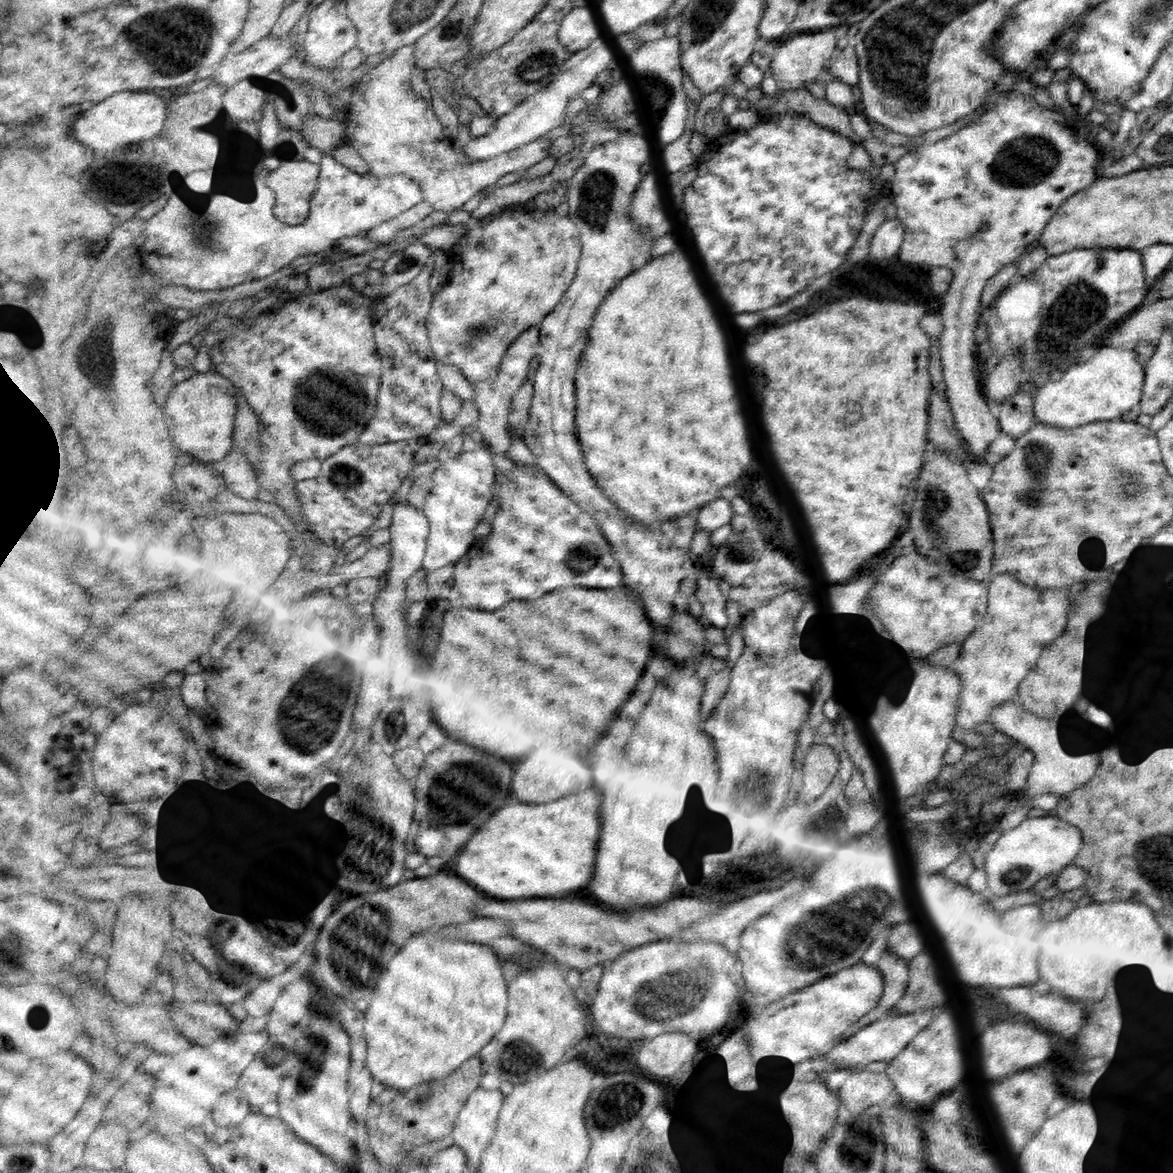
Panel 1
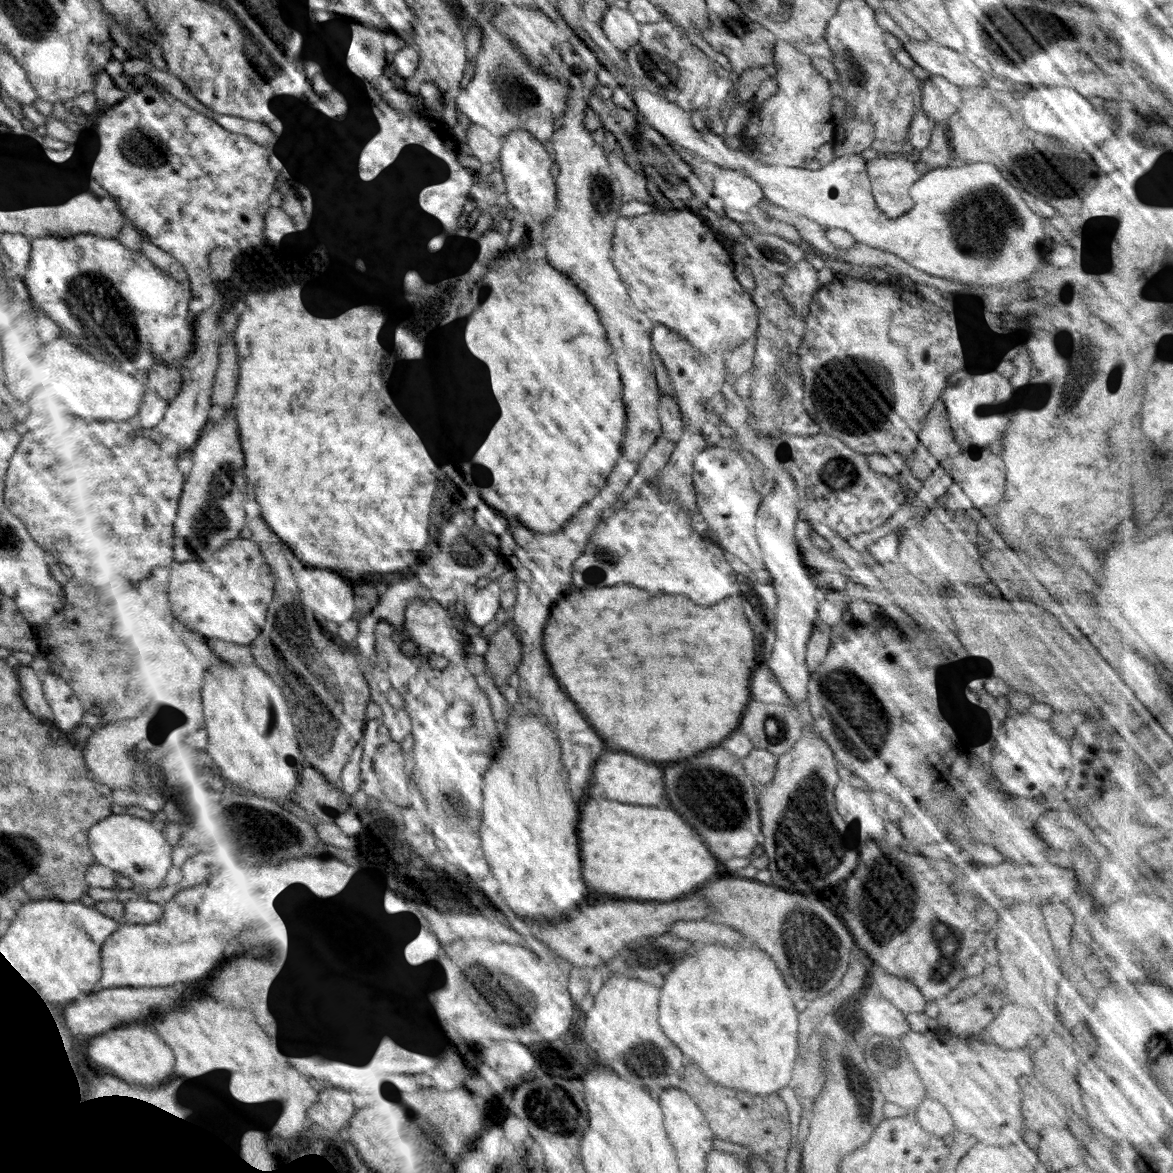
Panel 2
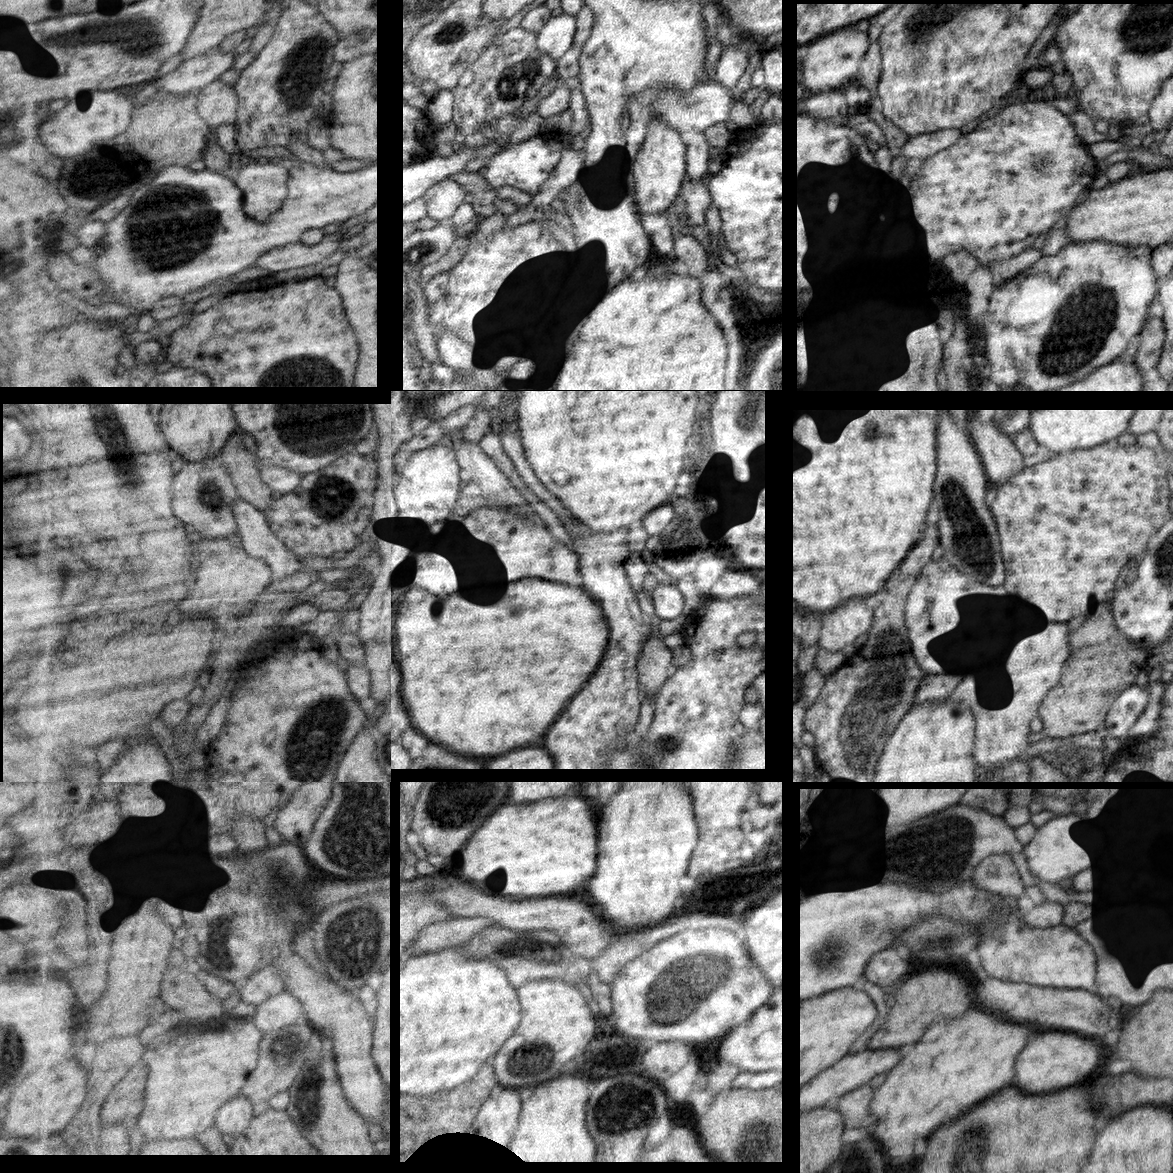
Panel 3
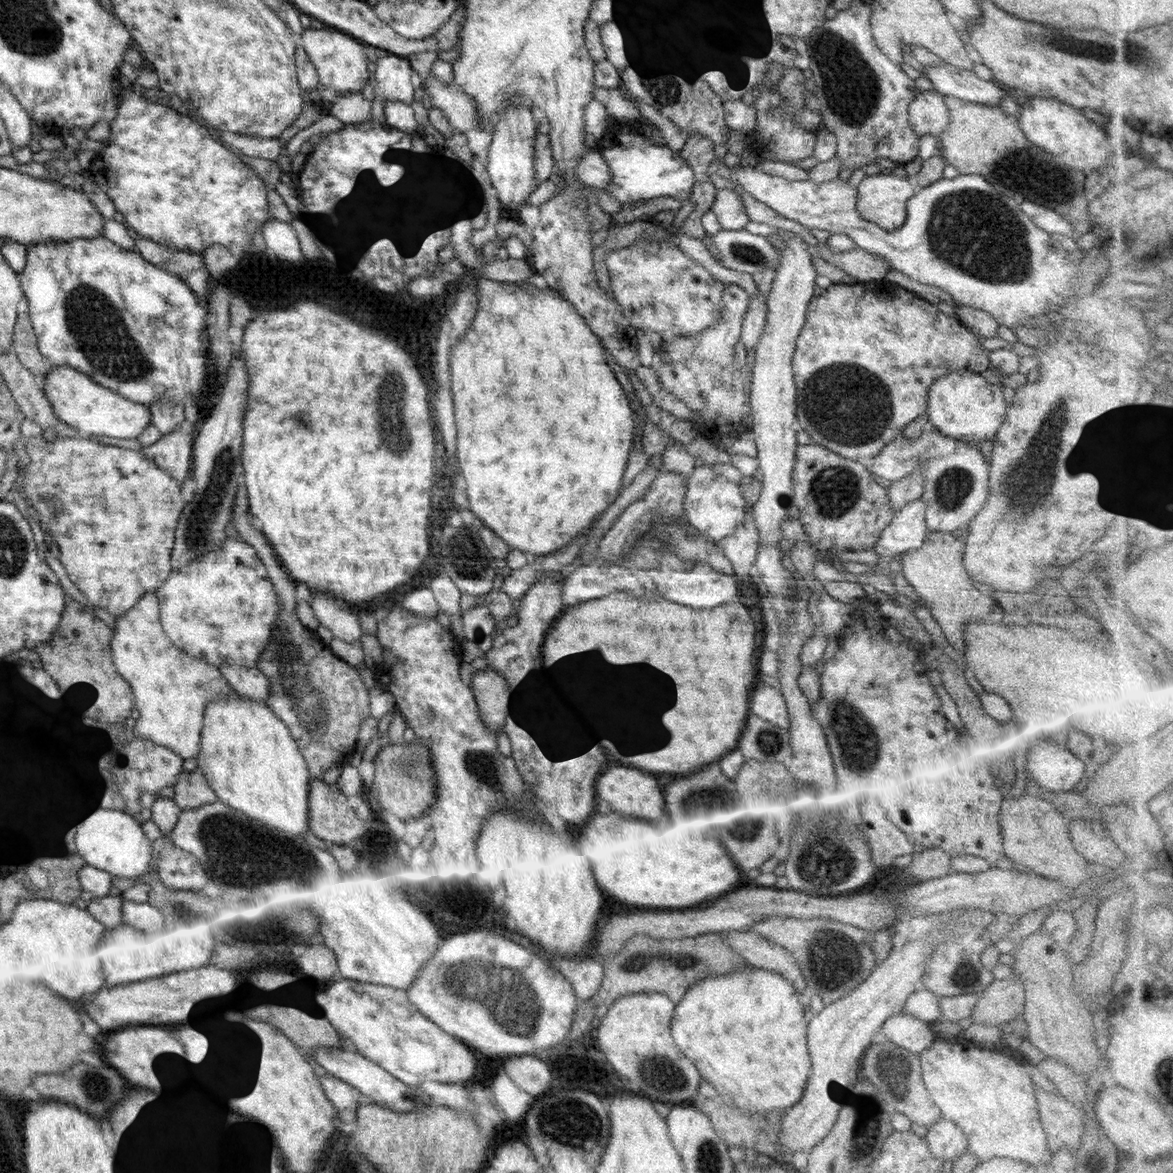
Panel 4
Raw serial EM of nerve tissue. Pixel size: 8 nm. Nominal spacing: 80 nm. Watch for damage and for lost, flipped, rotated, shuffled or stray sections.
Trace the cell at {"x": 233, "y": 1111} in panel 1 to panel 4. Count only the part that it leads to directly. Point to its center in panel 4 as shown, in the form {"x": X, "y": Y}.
{"x": 945, "y": 1139}

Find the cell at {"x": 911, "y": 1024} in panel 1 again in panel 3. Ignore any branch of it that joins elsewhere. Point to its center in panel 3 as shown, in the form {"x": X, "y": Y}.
{"x": 854, "y": 1070}

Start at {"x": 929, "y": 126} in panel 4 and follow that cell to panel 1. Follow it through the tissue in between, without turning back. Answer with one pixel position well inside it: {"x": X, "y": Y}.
{"x": 244, "y": 101}

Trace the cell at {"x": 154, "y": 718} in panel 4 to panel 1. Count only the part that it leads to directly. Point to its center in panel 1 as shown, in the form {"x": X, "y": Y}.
{"x": 1018, "y": 621}

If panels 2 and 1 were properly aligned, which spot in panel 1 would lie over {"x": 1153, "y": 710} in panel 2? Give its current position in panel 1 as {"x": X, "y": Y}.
{"x": 11, "y": 712}

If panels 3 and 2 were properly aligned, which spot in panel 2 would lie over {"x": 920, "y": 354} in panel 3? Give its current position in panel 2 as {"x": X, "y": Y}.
{"x": 263, "y": 345}

